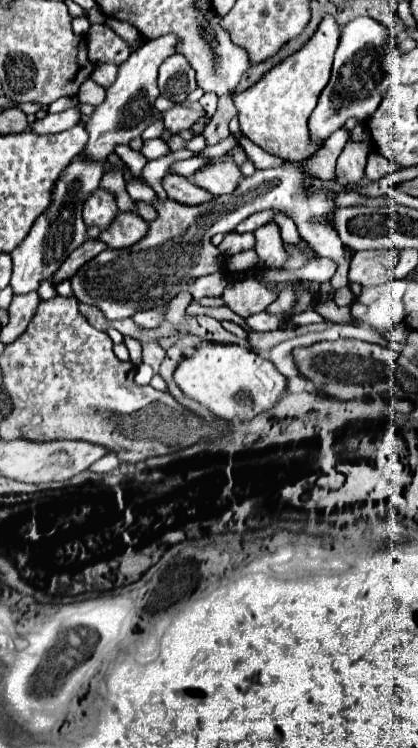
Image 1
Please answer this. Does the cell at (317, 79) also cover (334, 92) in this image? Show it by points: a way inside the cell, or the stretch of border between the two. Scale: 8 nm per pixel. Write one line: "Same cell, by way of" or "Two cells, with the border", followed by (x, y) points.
Two cells, with the border (314, 151), (314, 145), (310, 142), (308, 122), (315, 107), (318, 105), (323, 89), (325, 89), (331, 78), (334, 56), (341, 40), (342, 29)

